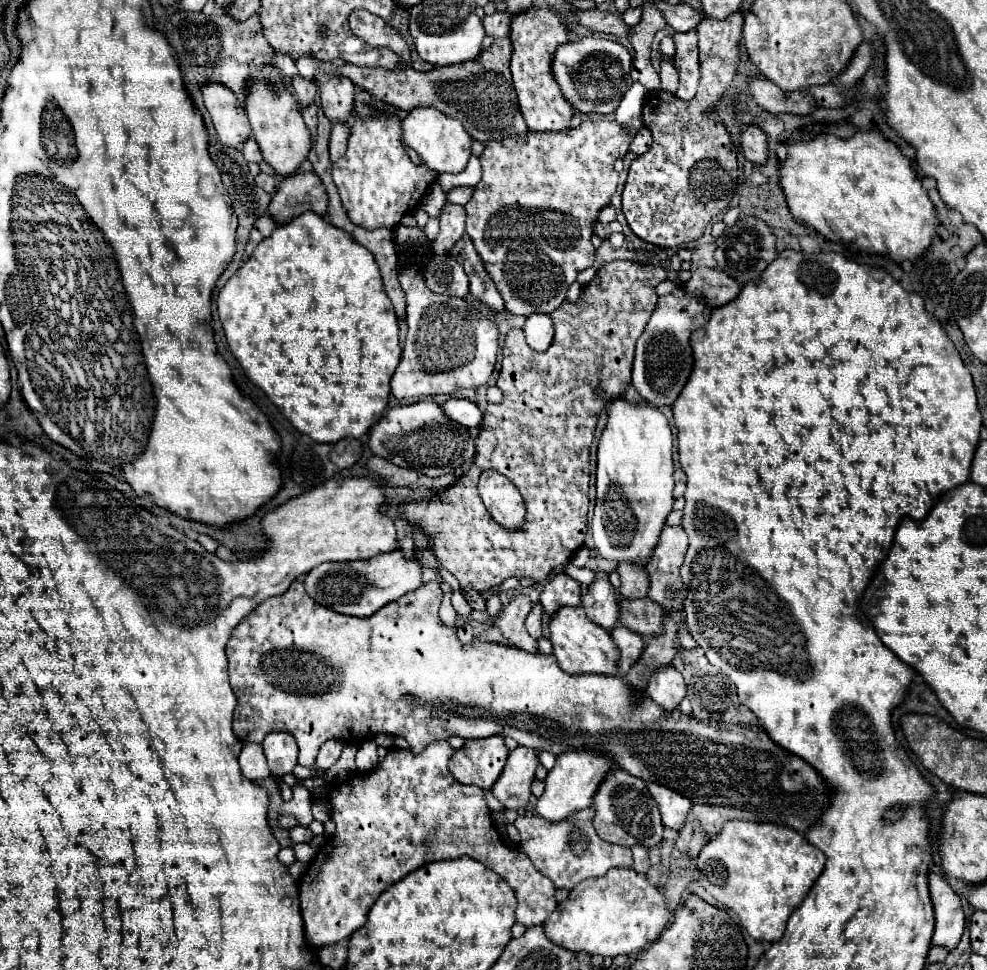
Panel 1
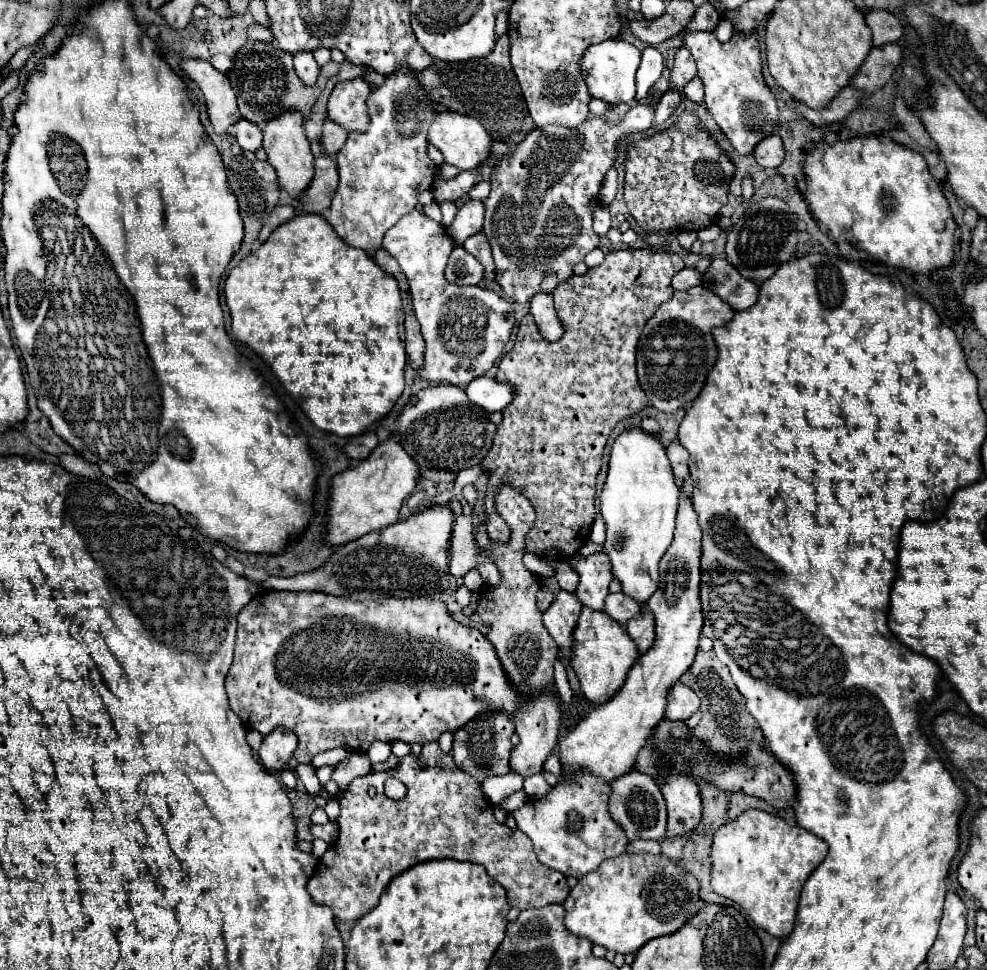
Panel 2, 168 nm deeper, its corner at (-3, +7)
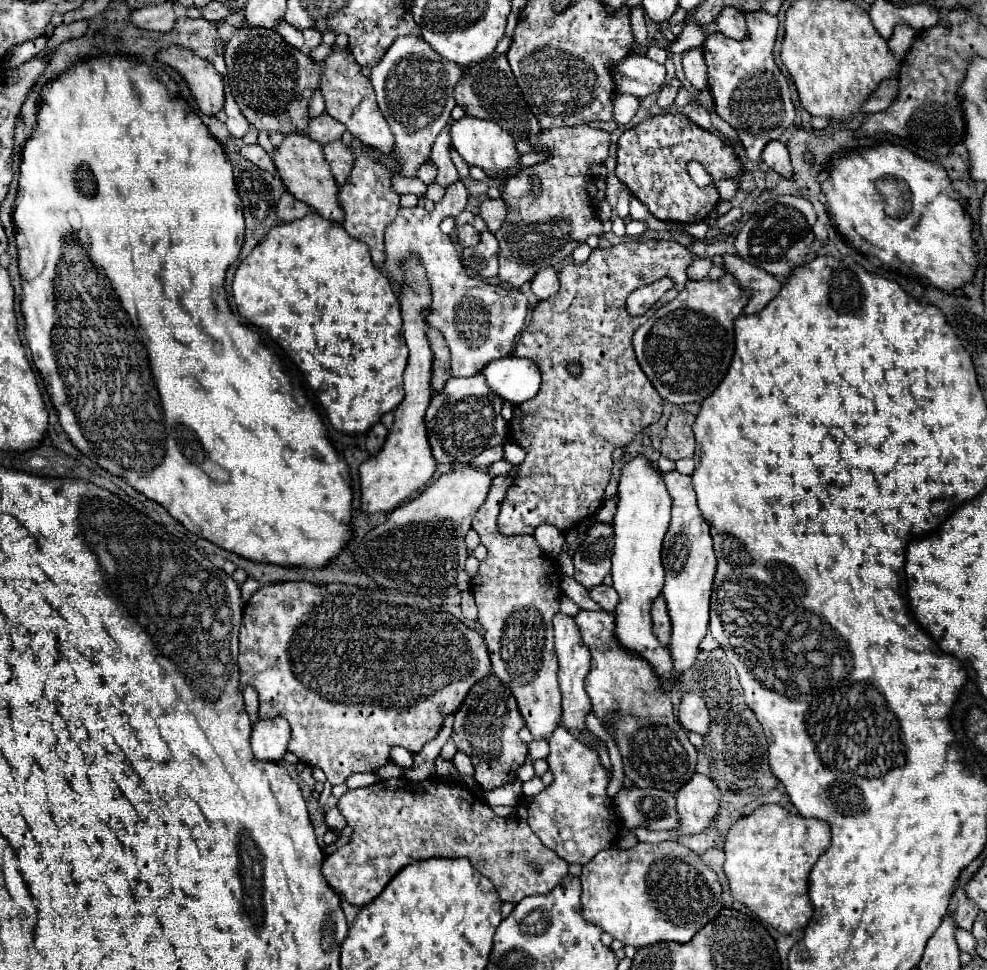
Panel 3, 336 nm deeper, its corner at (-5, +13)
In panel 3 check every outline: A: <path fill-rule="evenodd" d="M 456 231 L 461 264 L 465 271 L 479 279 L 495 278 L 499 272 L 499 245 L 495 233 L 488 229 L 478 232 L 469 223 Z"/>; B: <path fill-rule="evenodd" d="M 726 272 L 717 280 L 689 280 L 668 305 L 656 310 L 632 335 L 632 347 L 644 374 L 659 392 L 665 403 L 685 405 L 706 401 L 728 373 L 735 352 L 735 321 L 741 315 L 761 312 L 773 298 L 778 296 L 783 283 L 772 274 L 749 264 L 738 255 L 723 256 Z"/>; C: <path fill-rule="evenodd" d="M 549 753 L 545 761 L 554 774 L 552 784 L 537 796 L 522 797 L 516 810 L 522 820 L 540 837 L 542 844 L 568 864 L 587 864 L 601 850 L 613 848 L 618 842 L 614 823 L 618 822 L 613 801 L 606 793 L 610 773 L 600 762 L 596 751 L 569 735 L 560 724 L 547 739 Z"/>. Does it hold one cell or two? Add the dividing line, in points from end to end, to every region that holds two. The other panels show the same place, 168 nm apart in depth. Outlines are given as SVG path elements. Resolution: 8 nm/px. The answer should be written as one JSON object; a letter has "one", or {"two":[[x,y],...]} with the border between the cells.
{"A":{"two":[[479,232],[480,239],[474,245],[460,248]]},"B":{"two":[[726,271],[730,271],[738,282],[751,293],[743,307],[743,314]]},"C":"one"}

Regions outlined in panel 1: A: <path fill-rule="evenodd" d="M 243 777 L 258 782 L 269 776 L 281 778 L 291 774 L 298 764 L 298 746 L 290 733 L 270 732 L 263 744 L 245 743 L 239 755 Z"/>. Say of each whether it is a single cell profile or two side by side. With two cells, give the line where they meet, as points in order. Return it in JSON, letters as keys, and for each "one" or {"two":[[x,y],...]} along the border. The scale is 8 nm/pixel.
{"A":{"two":[[262,744],[262,752],[271,775]]}}

